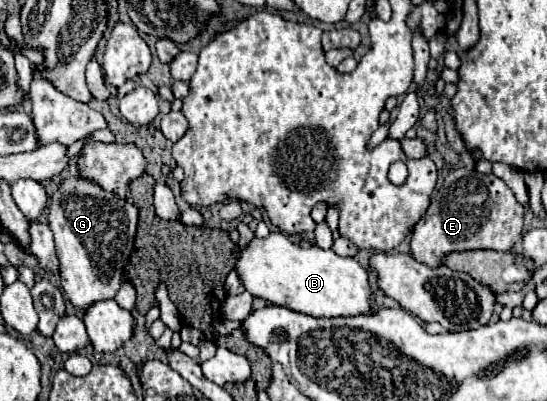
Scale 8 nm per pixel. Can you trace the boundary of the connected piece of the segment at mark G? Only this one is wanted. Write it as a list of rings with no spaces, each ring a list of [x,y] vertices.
[[[78,175],[68,177],[64,183],[58,185],[56,193],[50,197],[50,229],[54,233],[58,257],[60,257],[60,279],[62,289],[68,297],[68,301],[84,311],[96,301],[112,299],[118,289],[122,287],[122,273],[126,267],[126,261],[130,259],[130,249],[134,249],[134,235],[136,235],[136,223],[138,223],[138,209],[134,203],[124,201],[116,197],[114,193],[104,191],[100,185],[88,179],[80,179]]]

